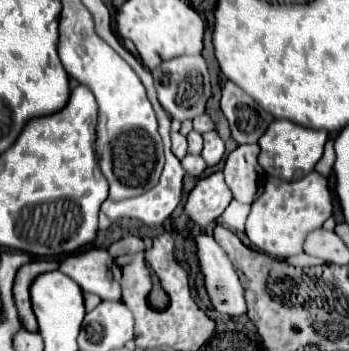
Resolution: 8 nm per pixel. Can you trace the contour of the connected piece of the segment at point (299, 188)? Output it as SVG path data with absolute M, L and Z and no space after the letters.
M309 172L297 182L283 182L279 178L269 178L263 194L253 202L251 214L247 216L247 236L257 250L273 258L289 258L303 252L303 242L309 232L323 226L327 218L333 216L333 196L329 182L319 172Z

